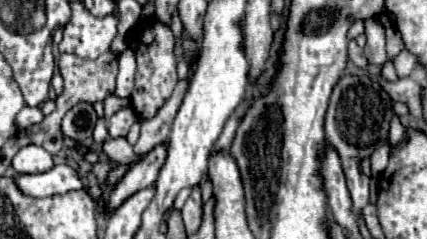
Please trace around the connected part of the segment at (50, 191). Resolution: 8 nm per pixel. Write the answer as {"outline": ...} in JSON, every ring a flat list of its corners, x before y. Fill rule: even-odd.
{"outline":[[58,164,42,174,22,174,16,178,16,182,18,186,22,186,24,194,36,198,64,194,70,190,82,190,82,178,68,164]]}

